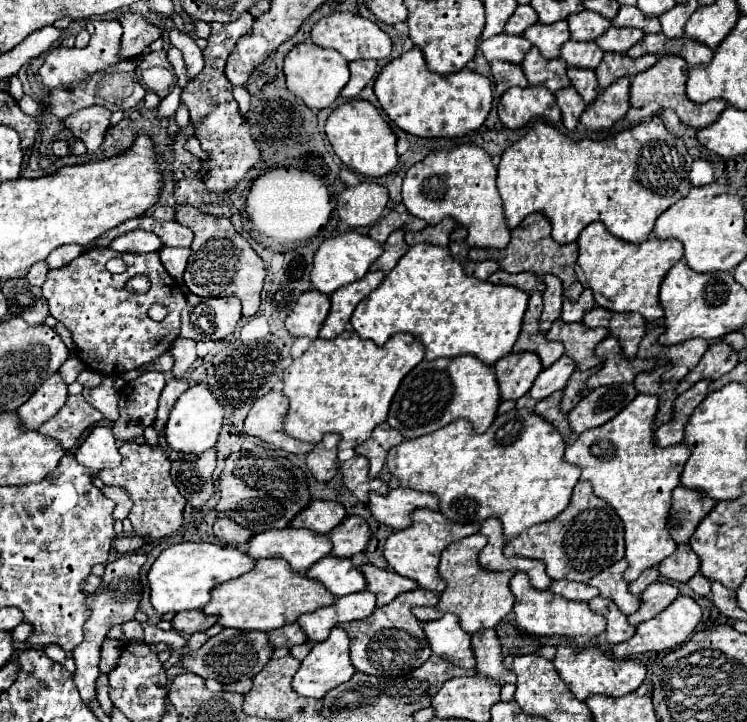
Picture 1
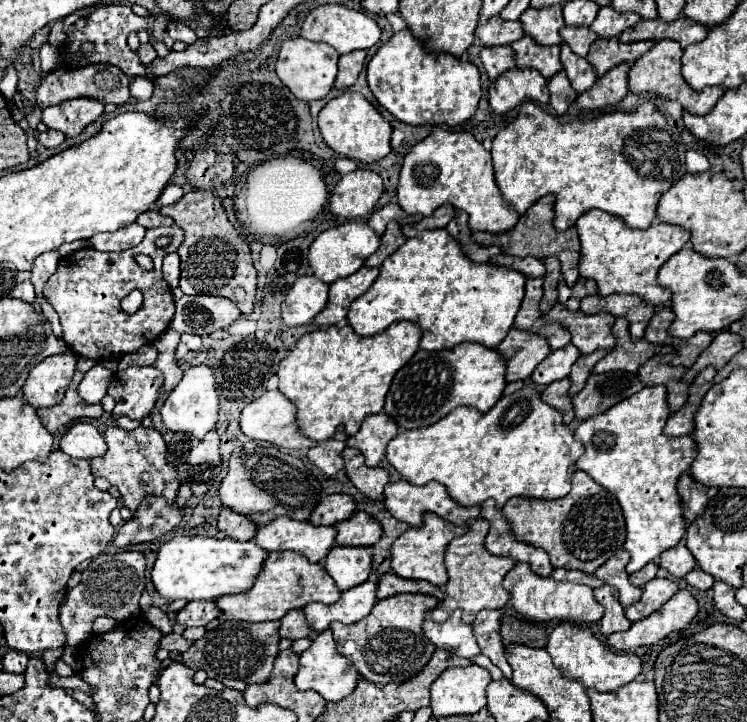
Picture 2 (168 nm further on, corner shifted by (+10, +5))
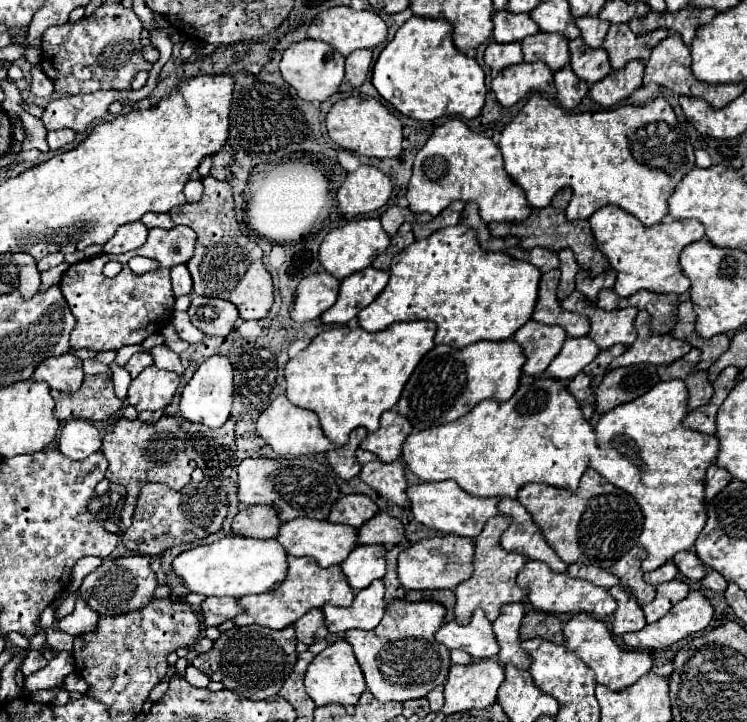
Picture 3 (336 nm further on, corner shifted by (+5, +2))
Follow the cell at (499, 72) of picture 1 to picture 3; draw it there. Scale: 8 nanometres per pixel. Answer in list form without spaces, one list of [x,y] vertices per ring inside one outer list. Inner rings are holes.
[[[515,41],[515,43],[507,43],[507,45],[501,45],[501,43],[491,43],[487,49],[485,49],[485,65],[491,67],[491,71],[501,71],[509,65],[517,65],[519,61],[523,61],[523,53],[521,53],[521,43]]]

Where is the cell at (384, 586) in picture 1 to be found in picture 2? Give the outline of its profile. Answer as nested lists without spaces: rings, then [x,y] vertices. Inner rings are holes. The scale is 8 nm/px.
[[[382,574],[380,576],[378,590],[376,590],[378,598],[388,598],[388,596],[394,596],[394,594],[400,594],[400,592],[430,594],[430,596],[436,596],[438,600],[444,598],[444,590],[442,588],[426,584],[422,580],[402,580],[400,576],[394,576],[394,574]]]

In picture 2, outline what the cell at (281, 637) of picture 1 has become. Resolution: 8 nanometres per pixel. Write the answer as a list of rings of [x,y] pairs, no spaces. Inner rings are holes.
[[[290,610],[284,620],[280,620],[280,638],[288,638],[288,640],[298,640],[298,638],[306,638],[310,634],[310,628],[304,620],[302,610]]]

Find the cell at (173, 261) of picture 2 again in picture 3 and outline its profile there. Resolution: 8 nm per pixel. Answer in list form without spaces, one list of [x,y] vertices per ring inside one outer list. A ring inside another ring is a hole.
[[[175,265],[171,269],[171,281],[173,281],[173,293],[175,293],[175,297],[193,293],[193,279],[191,279],[191,275],[189,275],[189,271],[187,271],[185,265]]]

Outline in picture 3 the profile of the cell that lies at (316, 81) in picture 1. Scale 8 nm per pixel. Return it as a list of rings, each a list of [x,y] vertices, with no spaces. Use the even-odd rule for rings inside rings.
[[[305,39],[305,41],[291,45],[285,51],[279,67],[281,67],[283,79],[297,91],[297,95],[301,95],[301,99],[321,103],[339,91],[339,85],[341,85],[343,75],[345,75],[345,69],[343,69],[345,57],[337,49],[333,49],[331,45],[327,45],[323,41]]]

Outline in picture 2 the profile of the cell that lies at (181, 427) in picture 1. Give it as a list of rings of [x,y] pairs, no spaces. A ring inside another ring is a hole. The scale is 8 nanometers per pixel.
[[[204,364],[188,368],[184,372],[184,378],[180,380],[180,384],[166,398],[166,402],[160,410],[160,416],[162,416],[166,430],[170,430],[170,432],[186,432],[196,438],[206,436],[218,422],[218,394],[216,394],[214,370]]]

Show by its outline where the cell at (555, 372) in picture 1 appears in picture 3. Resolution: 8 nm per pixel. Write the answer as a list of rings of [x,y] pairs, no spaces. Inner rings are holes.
[[[567,337],[563,349],[559,355],[553,359],[553,363],[547,367],[551,377],[567,381],[573,379],[587,367],[599,353],[599,347],[591,343],[591,339],[585,337]]]

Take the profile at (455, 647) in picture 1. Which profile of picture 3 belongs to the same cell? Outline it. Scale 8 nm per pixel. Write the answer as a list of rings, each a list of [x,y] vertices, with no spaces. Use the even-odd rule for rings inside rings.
[[[475,611],[471,623],[459,625],[455,621],[445,623],[437,631],[437,641],[447,645],[449,649],[463,649],[473,659],[489,659],[497,657],[499,645],[493,633],[493,623],[485,617],[485,611]]]

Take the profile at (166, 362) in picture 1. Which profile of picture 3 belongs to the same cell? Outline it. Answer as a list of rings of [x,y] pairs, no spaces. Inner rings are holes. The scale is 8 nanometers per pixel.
[[[135,353],[135,355],[127,361],[125,369],[129,371],[131,379],[135,379],[135,377],[137,377],[145,367],[149,367],[149,365],[153,365],[153,357],[151,357],[149,353]]]

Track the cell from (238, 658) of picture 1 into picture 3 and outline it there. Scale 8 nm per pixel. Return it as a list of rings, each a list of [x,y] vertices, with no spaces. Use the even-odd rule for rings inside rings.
[[[259,625],[233,627],[221,633],[211,651],[197,655],[193,665],[205,675],[209,675],[209,679],[225,683],[225,689],[235,691],[237,695],[249,699],[269,699],[281,691],[287,675],[291,673],[291,667],[297,663],[295,645],[297,639],[293,627],[281,631]]]

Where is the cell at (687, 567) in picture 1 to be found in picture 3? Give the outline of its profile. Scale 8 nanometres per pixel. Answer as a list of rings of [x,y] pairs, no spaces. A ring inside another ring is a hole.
[[[683,551],[683,553],[677,553],[673,557],[673,563],[679,567],[679,571],[691,579],[691,581],[701,581],[703,575],[707,575],[707,567],[703,565],[703,561],[699,561],[699,557],[695,555],[695,551]]]

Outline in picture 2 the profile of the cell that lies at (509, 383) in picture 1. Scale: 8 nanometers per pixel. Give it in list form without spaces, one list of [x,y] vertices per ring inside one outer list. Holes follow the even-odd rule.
[[[510,330],[506,340],[498,344],[498,354],[506,360],[506,382],[528,378],[534,368],[550,354],[550,346],[542,336]]]

